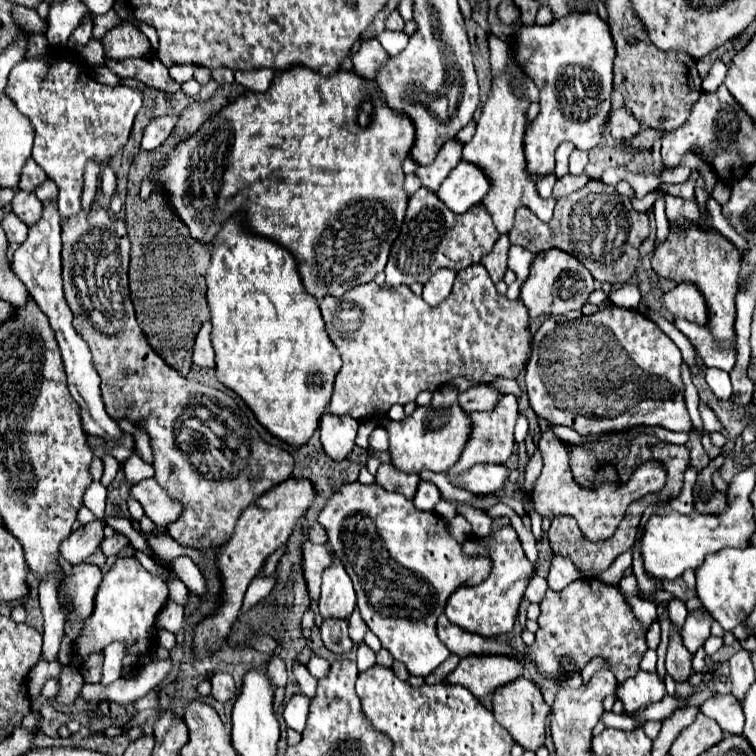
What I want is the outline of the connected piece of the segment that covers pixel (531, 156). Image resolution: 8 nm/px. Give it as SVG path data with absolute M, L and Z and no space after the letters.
M581 12L553 20L547 26L521 26L515 42L519 42L515 46L517 60L541 92L541 112L531 120L525 134L527 170L533 176L551 174L555 170L553 154L561 142L569 140L579 150L591 150L601 142L605 118L611 110L613 36L609 24L597 12Z

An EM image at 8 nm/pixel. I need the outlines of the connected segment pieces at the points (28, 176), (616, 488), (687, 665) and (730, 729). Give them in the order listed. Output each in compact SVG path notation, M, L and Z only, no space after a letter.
M29 158L23 172L21 172L21 180L19 180L19 188L25 190L25 192L35 192L39 184L43 184L47 180L45 172L41 172L41 166Z
M545 428L539 440L539 452L543 454L543 472L533 488L533 506L543 518L557 518L561 514L569 514L577 520L583 536L591 542L601 542L615 534L617 524L623 520L625 510L631 502L643 498L649 492L659 492L667 480L667 468L657 460L649 460L633 470L629 482L603 482L599 488L581 488L569 470L569 452L571 444L561 440L553 428Z
M671 622L665 668L675 680L685 680L691 674L691 662L693 662L693 654L687 652L685 644L681 644L681 630L673 628L673 622Z
M717 694L717 696L709 698L701 706L701 712L705 716L717 720L717 724L723 728L725 734L741 734L743 732L745 712L733 694L725 694L725 696Z

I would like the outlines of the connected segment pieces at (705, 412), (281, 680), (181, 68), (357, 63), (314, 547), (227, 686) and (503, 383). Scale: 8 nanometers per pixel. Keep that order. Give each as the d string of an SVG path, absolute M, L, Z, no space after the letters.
M699 402L699 412L701 412L701 420L703 420L703 426L705 426L705 432L707 432L707 434L713 432L713 430L721 430L721 426L719 426L715 414L709 410L707 404Z
M273 656L269 666L267 666L269 678L273 682L273 686L285 686L287 684L287 672L285 672L285 662L279 656Z
M175 64L175 66L171 66L171 76L179 84L183 84L183 82L187 82L187 80L193 78L193 68L195 66L191 66L191 64Z
M369 38L365 44L361 44L359 52L353 56L353 70L363 78L373 78L377 68L389 60L389 54L379 44L377 38Z
M305 542L303 544L303 570L305 570L305 580L309 584L309 594L311 600L319 598L319 588L321 588L321 572L331 564L331 552L327 552L325 546Z
M217 672L211 676L211 684L213 684L213 698L219 700L219 702L229 702L229 700L235 700L237 698L237 686L235 686L235 680L231 674L225 674L225 672Z
M499 376L499 378L493 378L491 382L487 382L487 386L495 386L495 388L499 388L501 392L513 392L515 396L521 394L517 382L511 380L511 378L501 378L501 376Z

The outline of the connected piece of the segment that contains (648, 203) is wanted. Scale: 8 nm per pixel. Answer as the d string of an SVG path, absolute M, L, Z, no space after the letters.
M652 191L642 199L634 197L631 199L633 208L639 212L645 212L654 205L655 201L657 200L657 196L657 191Z

